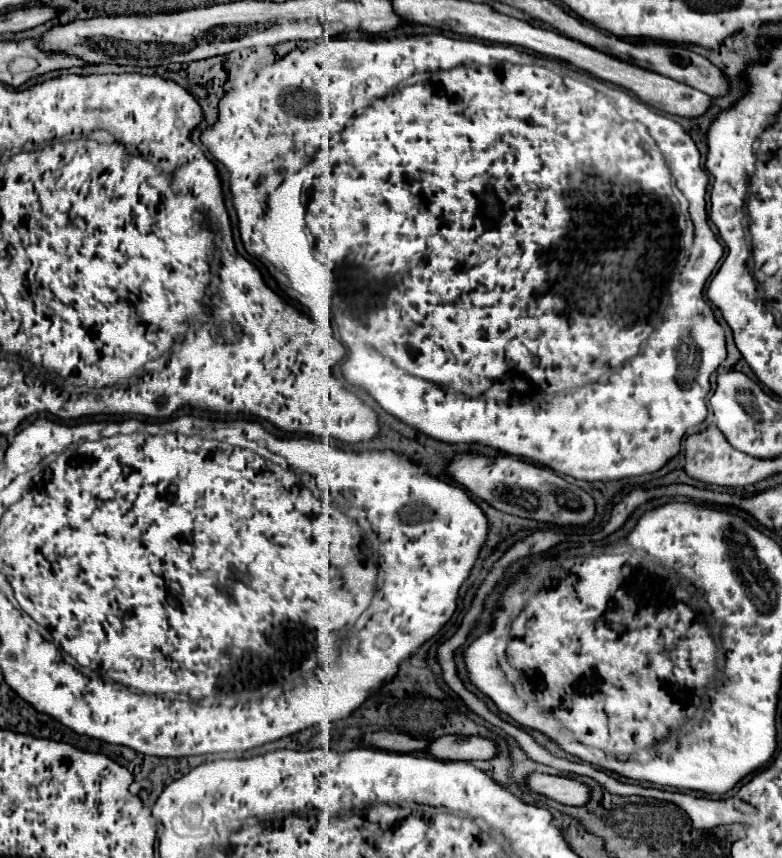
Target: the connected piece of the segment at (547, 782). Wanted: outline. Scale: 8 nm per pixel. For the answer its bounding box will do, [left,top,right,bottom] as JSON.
[528,773,592,805]

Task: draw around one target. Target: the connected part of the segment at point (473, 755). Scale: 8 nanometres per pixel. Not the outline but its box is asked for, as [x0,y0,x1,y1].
[428,735,498,761]

